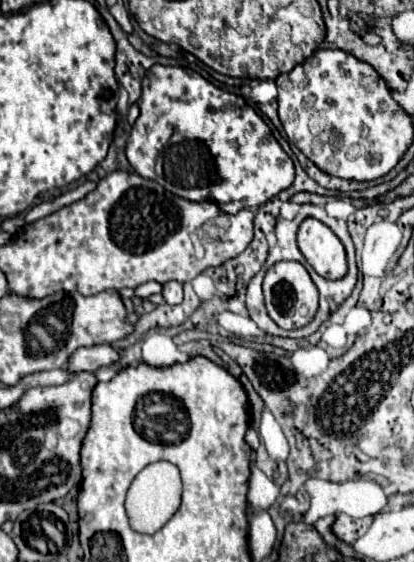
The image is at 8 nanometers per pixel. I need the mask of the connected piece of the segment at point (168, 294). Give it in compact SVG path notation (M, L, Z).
M175 280L163 284L163 298L167 304L179 304L183 300L183 286Z

